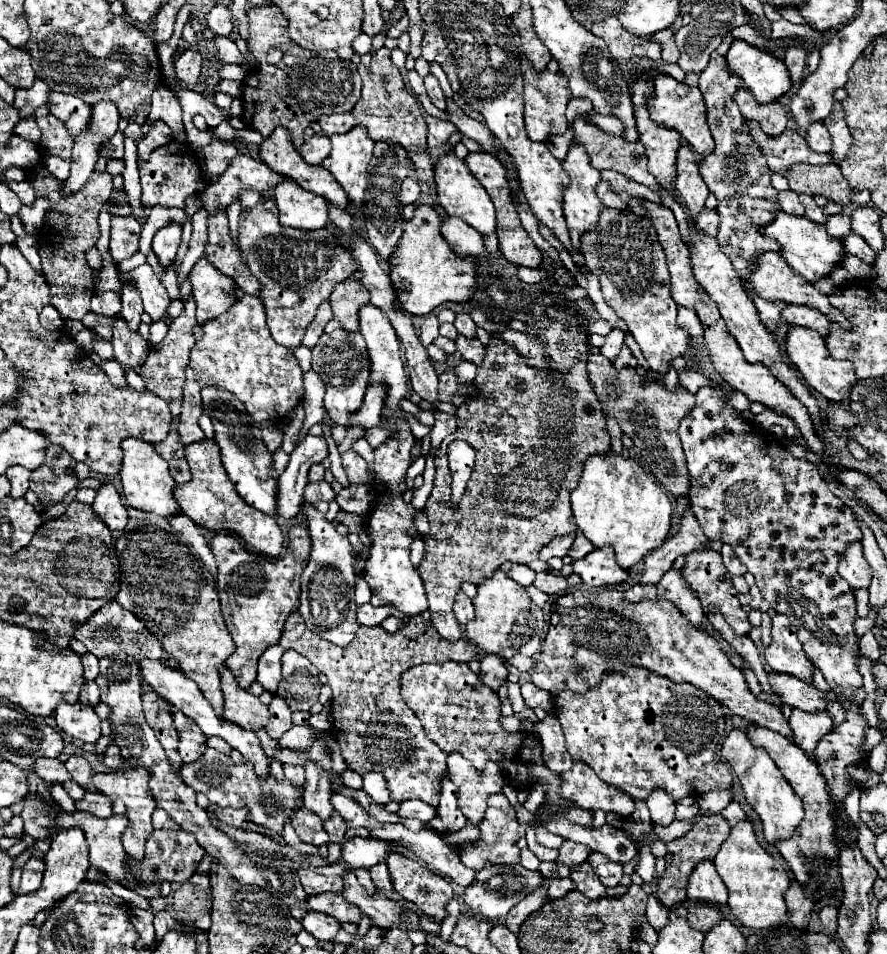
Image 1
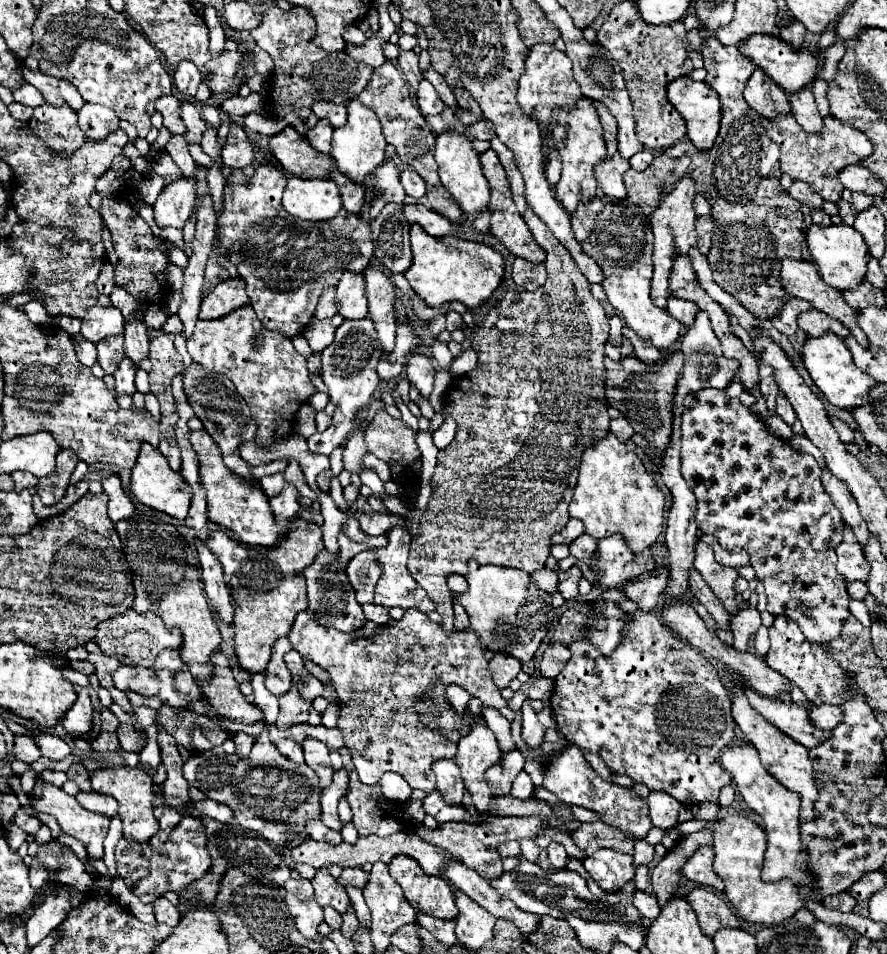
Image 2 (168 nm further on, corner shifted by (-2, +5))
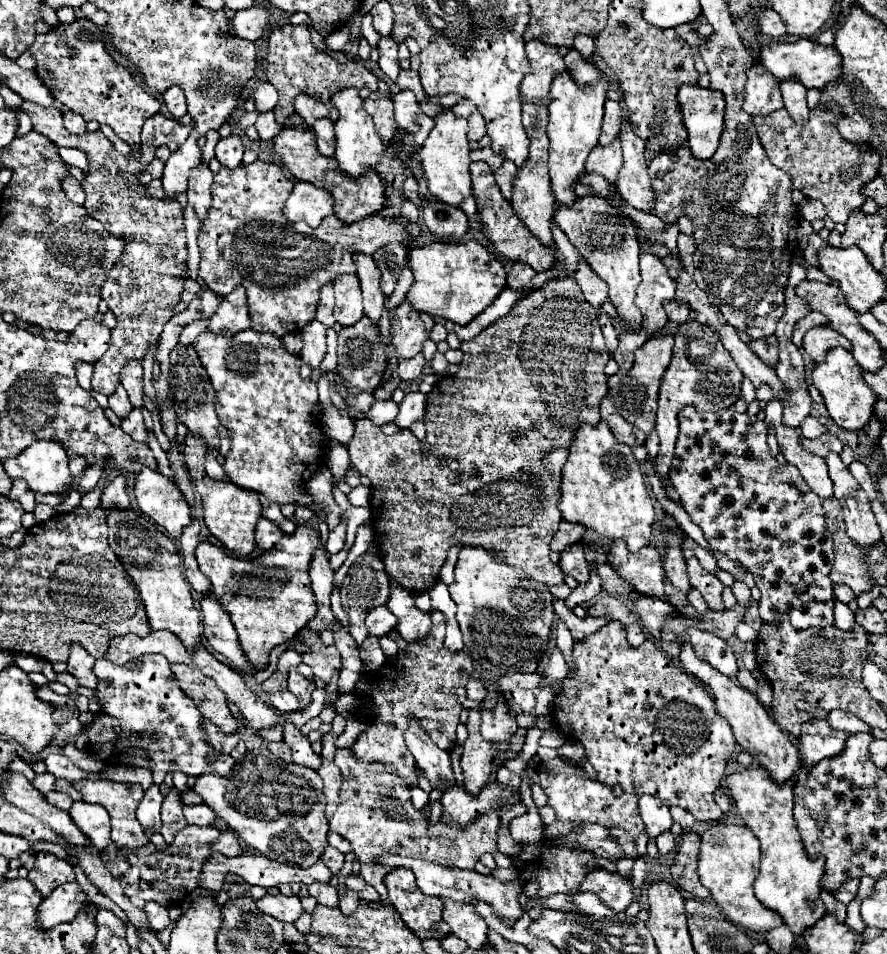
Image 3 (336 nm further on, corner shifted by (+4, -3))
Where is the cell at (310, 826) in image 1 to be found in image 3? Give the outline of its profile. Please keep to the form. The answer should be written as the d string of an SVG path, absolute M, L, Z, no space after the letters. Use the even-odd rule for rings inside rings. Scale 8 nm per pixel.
M325 846L325 852L321 854L321 862L325 866L329 866L333 874L337 874L341 870L341 866L343 866L343 854L333 846Z

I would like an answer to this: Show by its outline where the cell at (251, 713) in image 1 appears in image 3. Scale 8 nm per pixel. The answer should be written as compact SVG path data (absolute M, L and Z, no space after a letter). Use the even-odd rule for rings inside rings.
M171 664L171 670L177 676L181 690L193 698L199 712L207 720L211 720L225 734L237 732L239 720L231 714L225 694L217 688L217 684L213 684L213 680L207 680L203 672L197 672L197 668L191 670L185 664Z

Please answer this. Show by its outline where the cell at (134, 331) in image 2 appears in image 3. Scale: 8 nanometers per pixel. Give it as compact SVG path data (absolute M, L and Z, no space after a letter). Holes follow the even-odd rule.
M129 360L125 368L121 368L121 384L125 386L129 400L135 408L143 406L143 368L141 360Z

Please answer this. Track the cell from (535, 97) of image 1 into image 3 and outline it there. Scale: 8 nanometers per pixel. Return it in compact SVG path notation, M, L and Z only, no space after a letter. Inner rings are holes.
M541 40L527 42L525 52L531 64L531 72L521 82L521 102L541 104L549 94L553 78L565 72L565 64L557 52L557 46L543 44Z

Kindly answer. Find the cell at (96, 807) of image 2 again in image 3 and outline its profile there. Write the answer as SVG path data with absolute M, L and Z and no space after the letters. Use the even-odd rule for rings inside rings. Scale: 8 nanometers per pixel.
M84 801L73 802L69 814L73 822L89 836L91 845L103 850L111 843L111 821L107 810L99 804L87 804Z

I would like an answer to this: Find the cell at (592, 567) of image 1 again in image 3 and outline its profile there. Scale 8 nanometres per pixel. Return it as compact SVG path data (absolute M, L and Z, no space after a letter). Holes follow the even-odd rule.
M616 540L609 552L609 566L639 594L667 600L663 590L663 564L653 546L645 546L634 554L627 550L622 540Z

